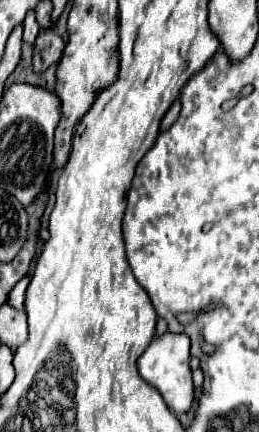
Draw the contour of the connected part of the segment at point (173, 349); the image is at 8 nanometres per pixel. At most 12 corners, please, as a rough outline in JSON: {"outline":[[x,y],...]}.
{"outline":[[164,333],[138,373],[174,415],[192,407],[190,339]]}

